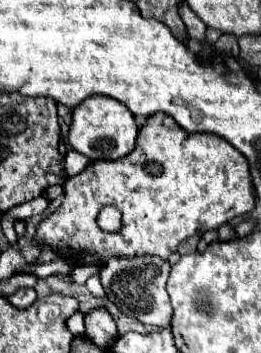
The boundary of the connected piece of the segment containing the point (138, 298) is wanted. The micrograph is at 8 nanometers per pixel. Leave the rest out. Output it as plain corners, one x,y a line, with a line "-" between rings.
148,255
148,257
134,257
134,259
110,259
108,265
102,265
100,281
106,291
106,297
118,305
118,309
144,325
154,327
170,327
172,319
172,305
166,293
166,281
170,273
170,263

